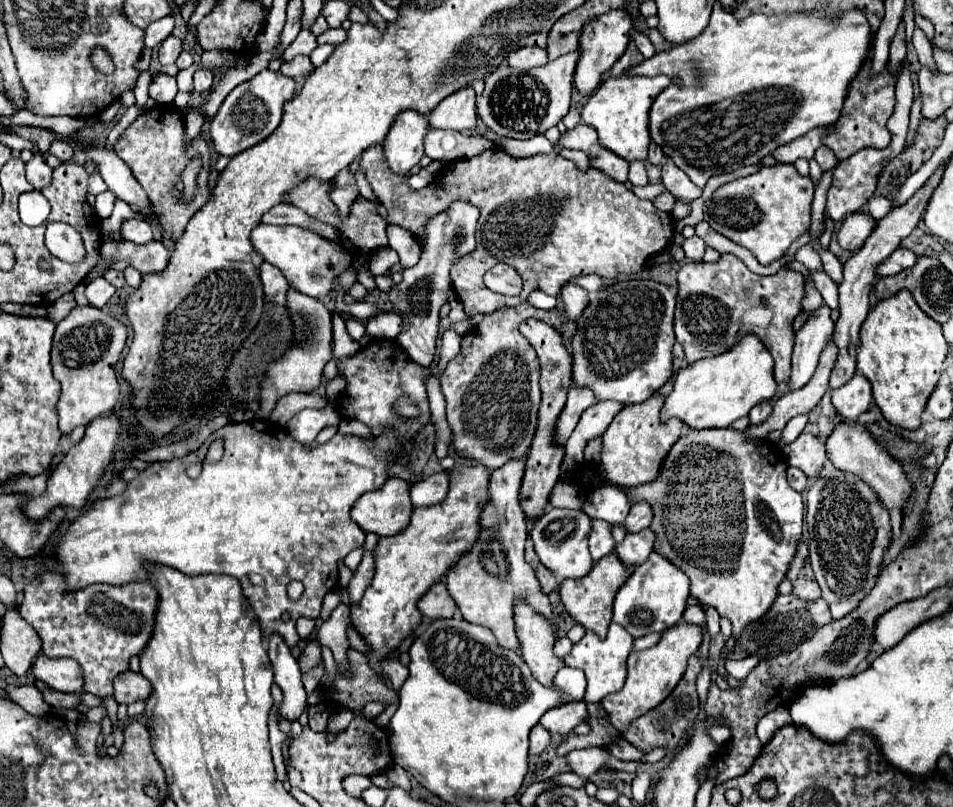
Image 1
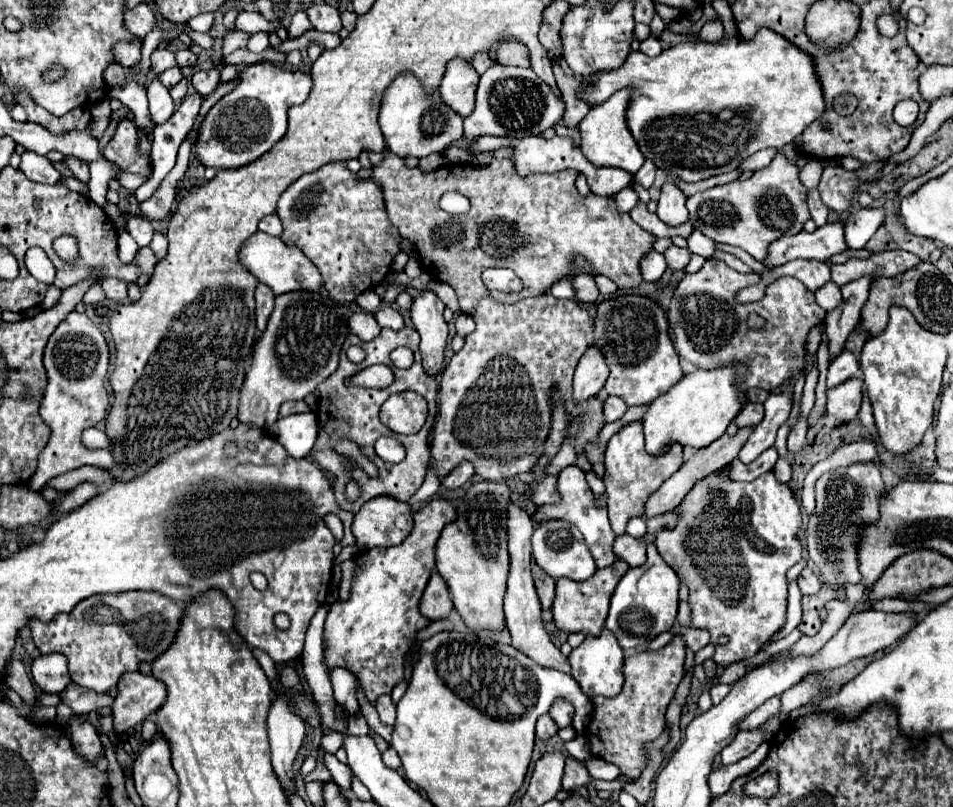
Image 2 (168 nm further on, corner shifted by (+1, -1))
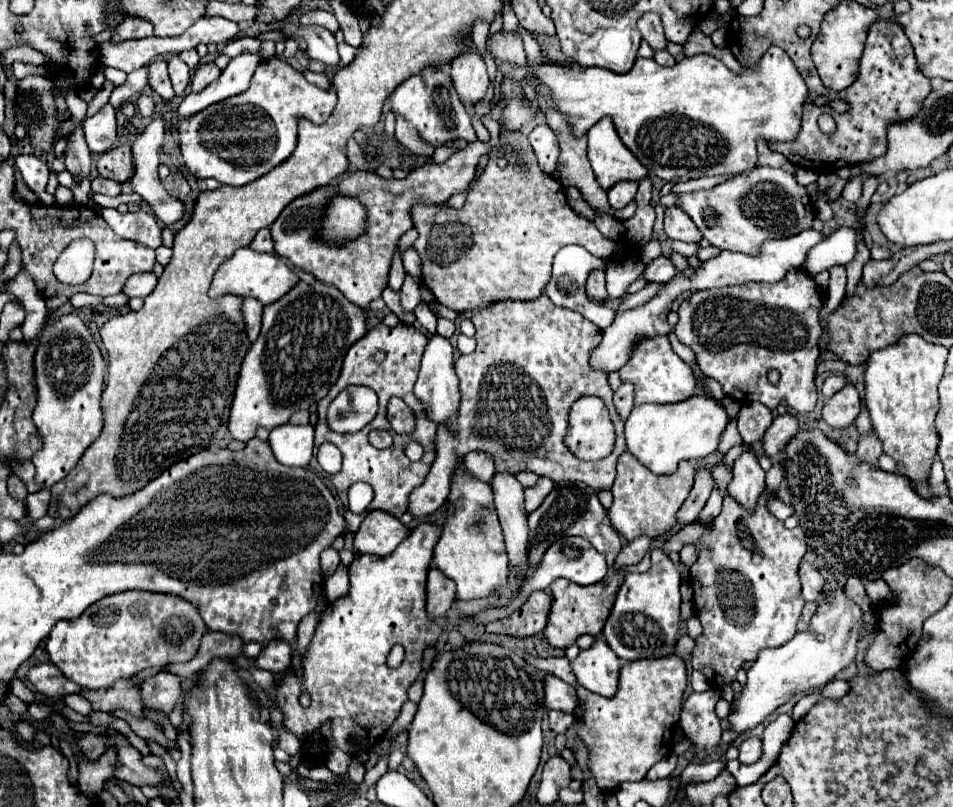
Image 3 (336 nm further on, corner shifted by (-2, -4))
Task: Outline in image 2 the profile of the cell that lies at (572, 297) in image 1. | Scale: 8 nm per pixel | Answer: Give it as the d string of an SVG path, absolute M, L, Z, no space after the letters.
M587 273L577 275L573 281L573 287L575 287L575 299L581 303L595 303L599 297L599 289L593 275L587 275Z

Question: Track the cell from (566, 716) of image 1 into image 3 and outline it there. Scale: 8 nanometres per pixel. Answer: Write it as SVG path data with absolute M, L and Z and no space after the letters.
M546 674L546 706L550 710L560 710L564 714L572 714L576 704L578 704L576 688L556 676Z

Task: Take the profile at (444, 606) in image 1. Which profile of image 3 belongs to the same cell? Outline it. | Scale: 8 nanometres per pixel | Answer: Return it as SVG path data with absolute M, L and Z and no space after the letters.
M430 568L428 572L428 616L430 618L440 618L444 616L452 602L456 600L456 586L446 578L438 568Z

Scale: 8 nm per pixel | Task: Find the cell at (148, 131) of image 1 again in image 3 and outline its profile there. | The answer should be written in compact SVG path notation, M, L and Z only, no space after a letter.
M124 142L108 152L104 152L98 160L98 174L108 180L126 182L134 172L132 154L130 154L130 142Z

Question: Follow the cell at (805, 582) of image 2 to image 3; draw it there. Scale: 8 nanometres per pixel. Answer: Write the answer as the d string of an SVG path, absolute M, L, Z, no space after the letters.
M810 562L800 564L800 580L802 580L802 596L806 602L814 602L824 588L824 578Z

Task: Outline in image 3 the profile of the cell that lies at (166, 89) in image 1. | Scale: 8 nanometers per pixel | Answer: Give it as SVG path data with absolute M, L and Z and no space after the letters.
M176 56L176 58L168 60L168 70L170 70L170 80L172 80L176 96L184 96L184 92L190 84L190 68Z

